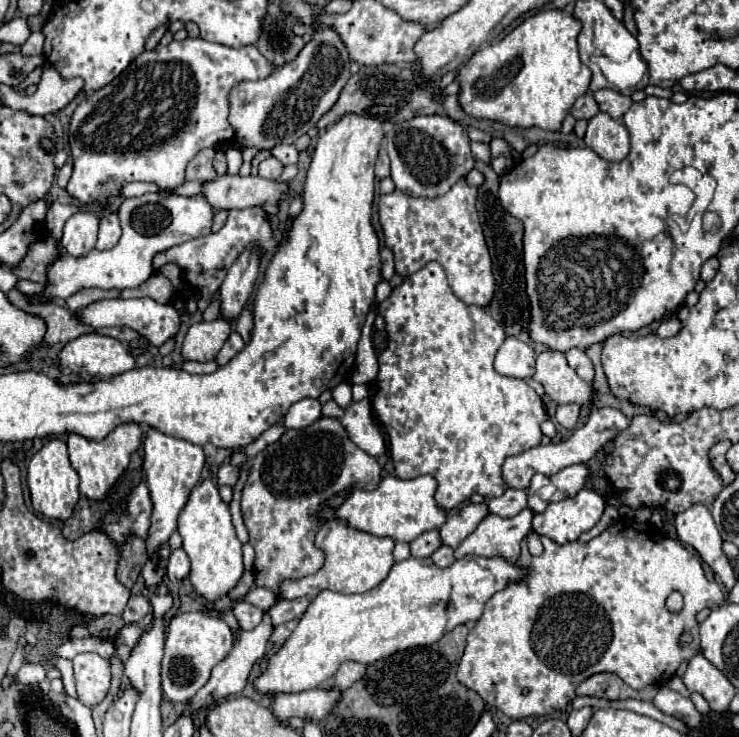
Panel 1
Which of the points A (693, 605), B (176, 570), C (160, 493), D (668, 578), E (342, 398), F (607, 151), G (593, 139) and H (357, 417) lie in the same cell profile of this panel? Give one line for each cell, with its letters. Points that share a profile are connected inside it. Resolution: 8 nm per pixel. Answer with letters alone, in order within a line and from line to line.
A D
B
C
E
F G
H

